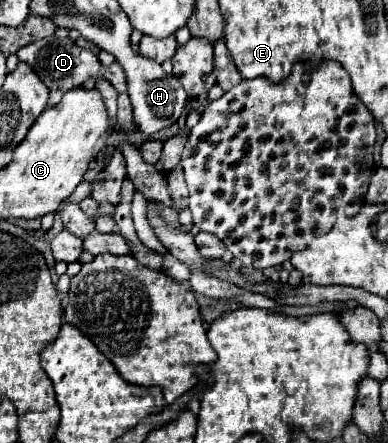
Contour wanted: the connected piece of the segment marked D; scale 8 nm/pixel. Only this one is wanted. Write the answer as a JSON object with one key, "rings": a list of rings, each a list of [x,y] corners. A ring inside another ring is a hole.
{"rings":[[[52,35],[52,37],[48,37],[48,39],[40,39],[40,41],[36,41],[36,43],[30,43],[30,45],[22,47],[22,49],[18,51],[18,59],[20,59],[20,61],[26,61],[26,63],[38,73],[38,77],[48,85],[48,89],[50,89],[48,105],[50,105],[50,107],[54,107],[68,89],[74,89],[74,87],[84,85],[84,81],[86,81],[88,77],[100,77],[100,75],[104,75],[104,77],[116,87],[118,93],[122,93],[122,91],[128,89],[128,85],[126,85],[126,73],[124,73],[122,65],[112,63],[110,67],[104,67],[92,51],[78,47],[78,45],[76,45],[74,41],[70,41],[68,37],[66,37],[66,39],[60,39],[60,37]]]}

